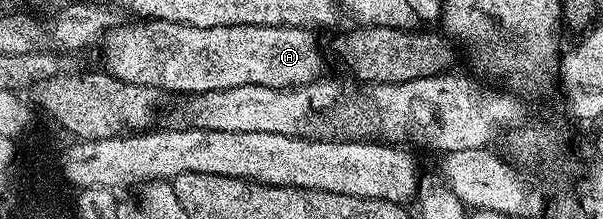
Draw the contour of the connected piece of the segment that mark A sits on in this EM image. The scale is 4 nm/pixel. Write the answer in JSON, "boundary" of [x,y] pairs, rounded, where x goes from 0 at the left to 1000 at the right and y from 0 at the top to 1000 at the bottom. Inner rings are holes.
{"boundary":[[[229,87],[221,100],[224,114],[206,114],[202,123],[194,119],[186,137],[181,137],[167,192],[166,228],[169,224],[169,260],[176,274],[176,297],[172,297],[174,329],[184,333],[192,361],[199,361],[206,379],[214,388],[244,388],[247,406],[257,416],[270,416],[269,406],[277,406],[282,425],[302,425],[300,434],[320,434],[323,425],[343,425],[345,416],[365,416],[367,406],[376,406],[378,397],[398,397],[400,388],[430,388],[431,397],[451,397],[453,406],[484,406],[496,388],[514,388],[521,370],[529,365],[536,347],[534,333],[534,260],[527,247],[527,224],[521,210],[521,169],[512,128],[507,123],[489,123],[484,114],[386,114],[385,123],[312,123],[305,105],[279,105],[277,96],[250,96],[247,87]]]}

